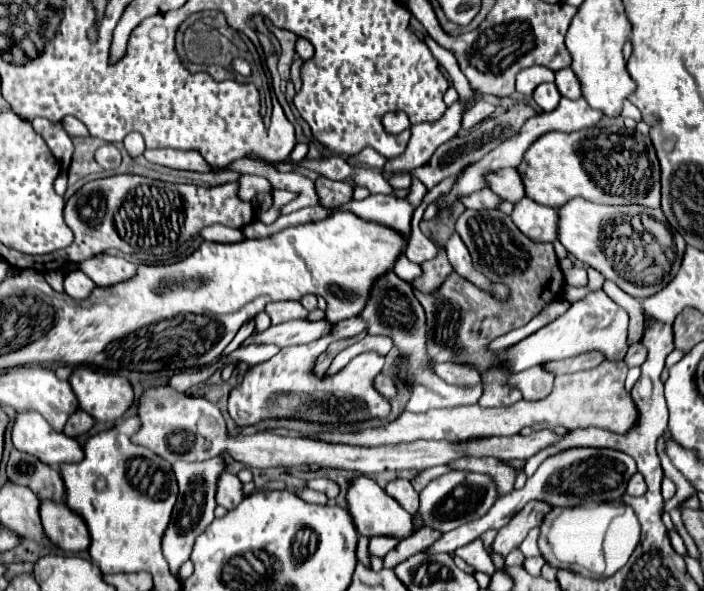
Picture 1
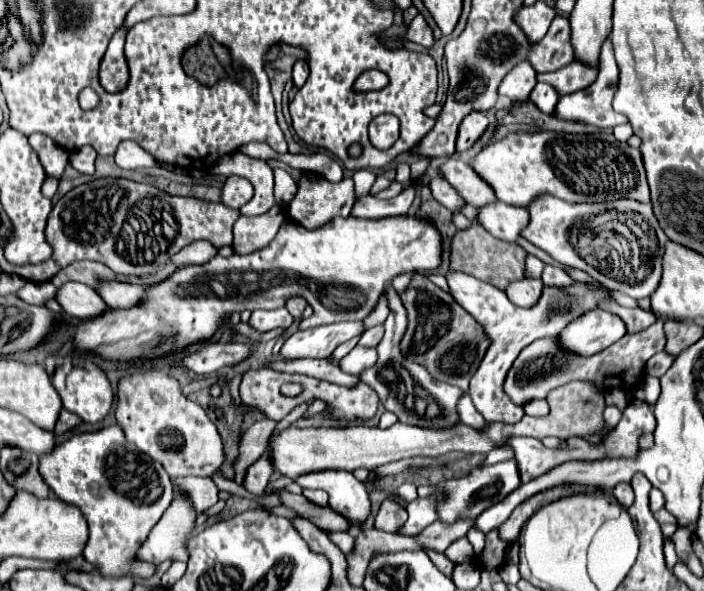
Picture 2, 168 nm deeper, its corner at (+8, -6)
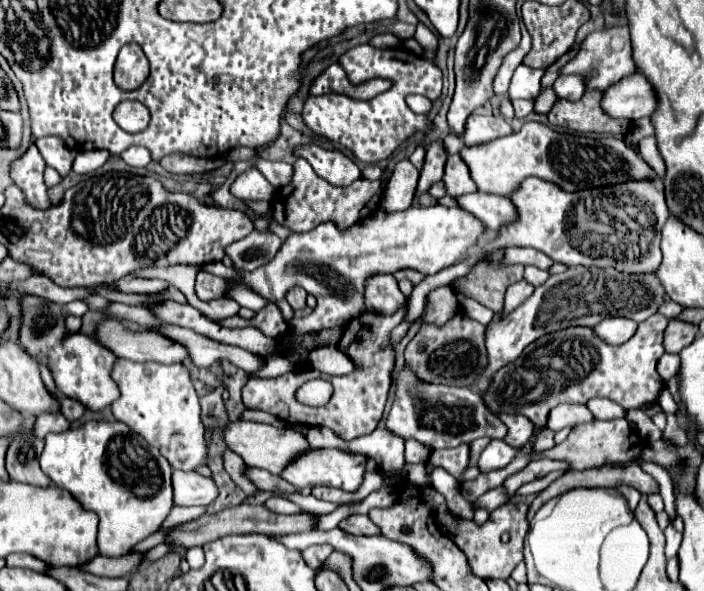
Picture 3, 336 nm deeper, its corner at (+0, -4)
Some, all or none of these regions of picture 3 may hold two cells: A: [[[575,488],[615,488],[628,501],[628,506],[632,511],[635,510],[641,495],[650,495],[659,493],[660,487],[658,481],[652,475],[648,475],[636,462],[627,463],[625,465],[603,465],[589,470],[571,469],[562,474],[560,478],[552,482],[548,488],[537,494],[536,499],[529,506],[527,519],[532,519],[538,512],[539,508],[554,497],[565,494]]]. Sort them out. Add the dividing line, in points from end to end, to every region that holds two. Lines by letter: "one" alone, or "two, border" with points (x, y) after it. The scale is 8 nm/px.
A: two, border (615, 488), (622, 484), (632, 485), (640, 495)

